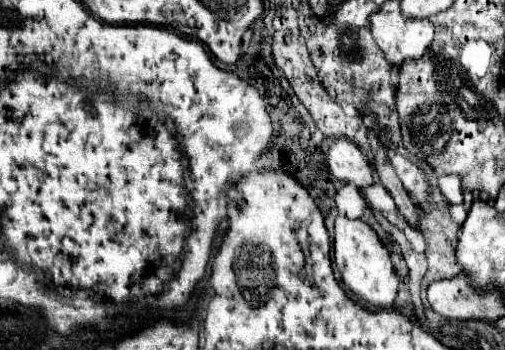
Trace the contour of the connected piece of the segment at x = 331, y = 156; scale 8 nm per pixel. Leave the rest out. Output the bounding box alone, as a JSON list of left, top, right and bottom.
[328,139,376,189]

